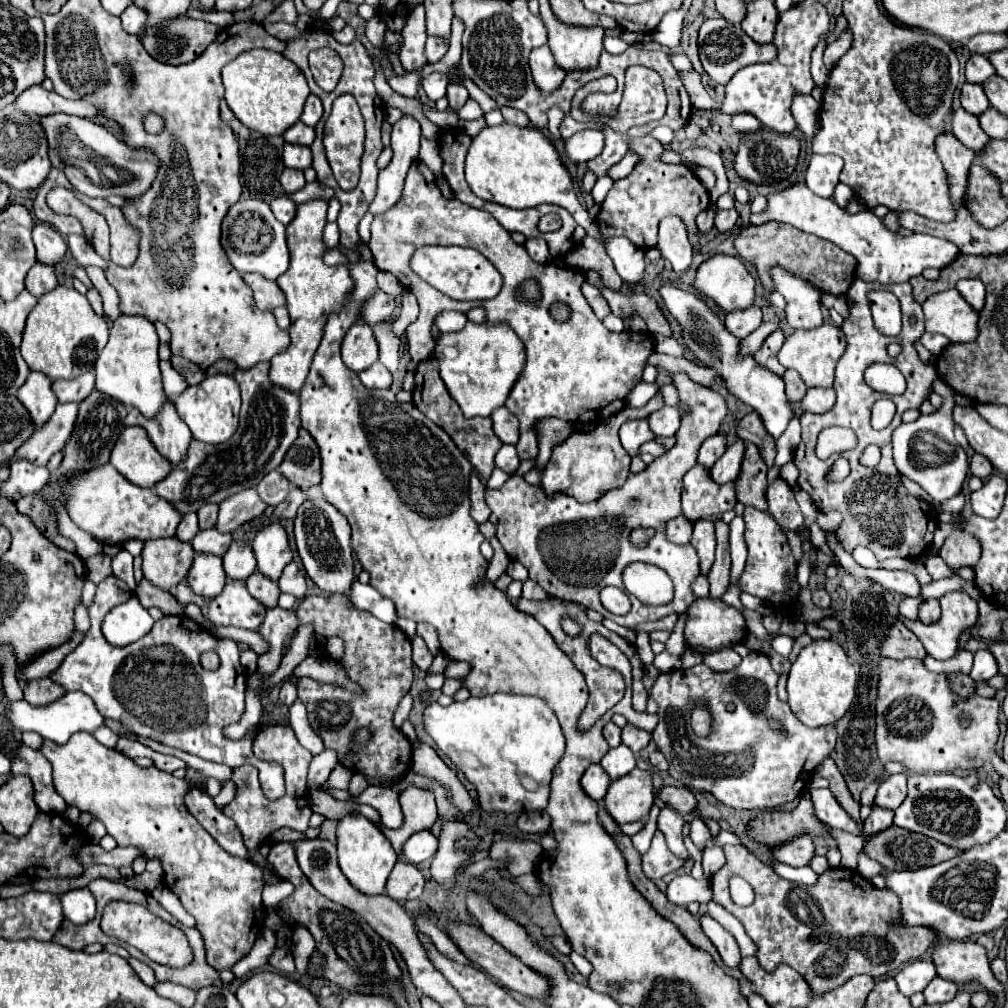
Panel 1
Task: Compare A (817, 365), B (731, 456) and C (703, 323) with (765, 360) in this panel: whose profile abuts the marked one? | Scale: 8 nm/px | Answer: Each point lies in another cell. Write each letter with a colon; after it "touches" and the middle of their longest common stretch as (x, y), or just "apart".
A: touches (777, 356)
B: apart
C: touches (765, 367)

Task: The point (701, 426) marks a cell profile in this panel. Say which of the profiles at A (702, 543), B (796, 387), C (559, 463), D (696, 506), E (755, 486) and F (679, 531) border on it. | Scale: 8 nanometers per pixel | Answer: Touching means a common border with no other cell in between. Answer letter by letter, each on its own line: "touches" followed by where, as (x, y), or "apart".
A: touches (697, 555)
B: apart
C: touches (582, 501)
D: touches (682, 487)
E: apart
F: touches (666, 537)

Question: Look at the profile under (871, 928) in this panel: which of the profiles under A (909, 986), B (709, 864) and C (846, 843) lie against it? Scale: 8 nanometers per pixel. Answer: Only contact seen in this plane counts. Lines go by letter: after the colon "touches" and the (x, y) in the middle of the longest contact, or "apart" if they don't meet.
A: touches (906, 964)
B: touches (722, 865)
C: touches (847, 868)

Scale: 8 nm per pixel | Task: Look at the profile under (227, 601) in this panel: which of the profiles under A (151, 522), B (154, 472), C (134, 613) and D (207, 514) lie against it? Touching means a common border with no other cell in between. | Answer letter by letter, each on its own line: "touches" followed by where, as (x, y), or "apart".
A: apart
B: apart
C: apart
D: apart

